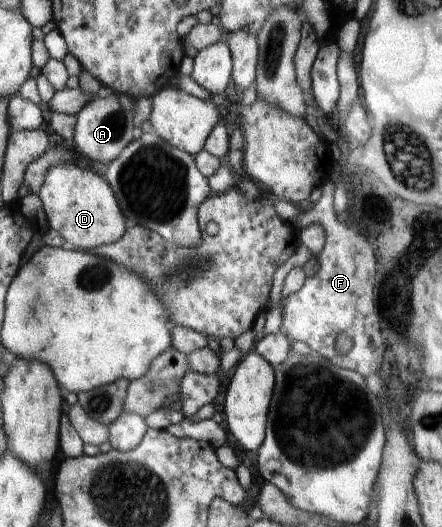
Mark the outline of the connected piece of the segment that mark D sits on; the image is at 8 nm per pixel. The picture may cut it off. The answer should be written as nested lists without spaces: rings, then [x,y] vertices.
[[[53,163],[38,194],[50,228],[57,230],[65,245],[78,251],[116,243],[125,235],[124,213],[106,178],[85,170],[77,163]]]

